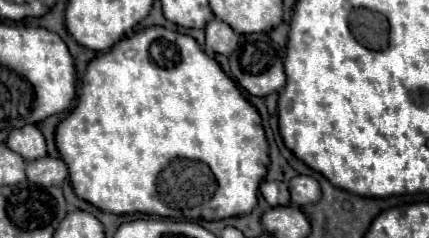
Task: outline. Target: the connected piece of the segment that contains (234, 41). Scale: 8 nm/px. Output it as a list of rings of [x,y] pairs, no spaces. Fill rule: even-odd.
[[[212,19],[208,25],[206,25],[206,53],[208,55],[216,55],[216,53],[222,53],[222,55],[230,55],[236,45],[238,45],[238,33],[224,21],[220,19]]]

